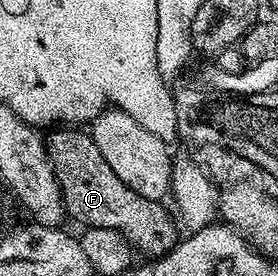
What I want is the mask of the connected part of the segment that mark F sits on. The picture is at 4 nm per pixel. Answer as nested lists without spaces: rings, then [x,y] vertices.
[[[56,126],[49,132],[52,133],[46,136],[48,161],[69,217],[73,216],[80,226],[118,230],[144,258],[164,256],[177,244],[178,224],[173,213],[168,213],[161,201],[142,198],[142,194],[130,190],[130,186],[110,170],[110,162],[102,158],[102,150],[98,150],[87,131],[76,126]]]

